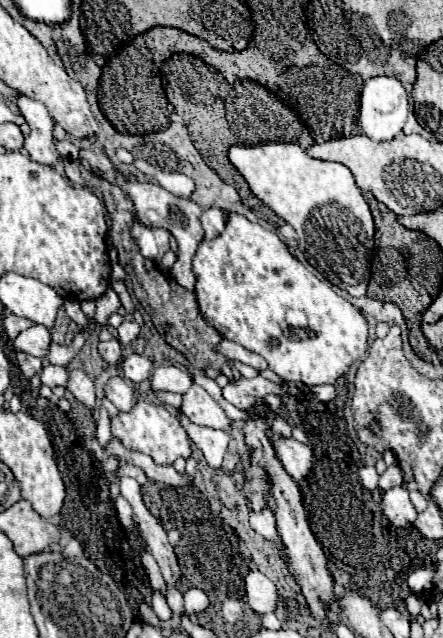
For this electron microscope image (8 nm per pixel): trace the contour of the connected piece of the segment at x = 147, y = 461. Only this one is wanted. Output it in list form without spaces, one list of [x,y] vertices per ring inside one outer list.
[[[112,438],[110,444],[108,444],[108,454],[116,454],[120,458],[120,462],[132,462],[140,468],[144,468],[146,476],[150,480],[156,480],[156,482],[164,482],[168,486],[174,486],[174,488],[190,488],[192,482],[194,482],[194,474],[196,474],[196,460],[188,460],[186,464],[186,472],[180,474],[174,470],[174,466],[170,464],[156,464],[150,456],[144,456],[140,452],[132,452],[132,450],[126,450],[120,440]]]

